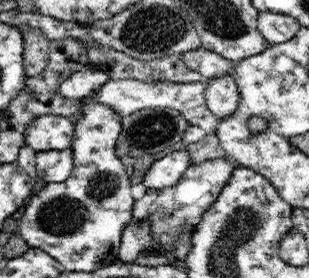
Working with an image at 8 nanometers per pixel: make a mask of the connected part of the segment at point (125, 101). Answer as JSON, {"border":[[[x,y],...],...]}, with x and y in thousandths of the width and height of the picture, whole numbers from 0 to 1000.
{"border":[[[356,284],[330,309],[324,331],[304,338],[314,367],[333,367],[350,381],[375,385],[395,417],[440,403],[466,388],[511,388],[537,385],[560,388],[583,403],[583,410],[621,453],[657,460],[670,478],[693,475],[706,460],[709,424],[680,403],[667,378],[667,299],[550,299],[550,291],[447,291],[434,284]]]}

